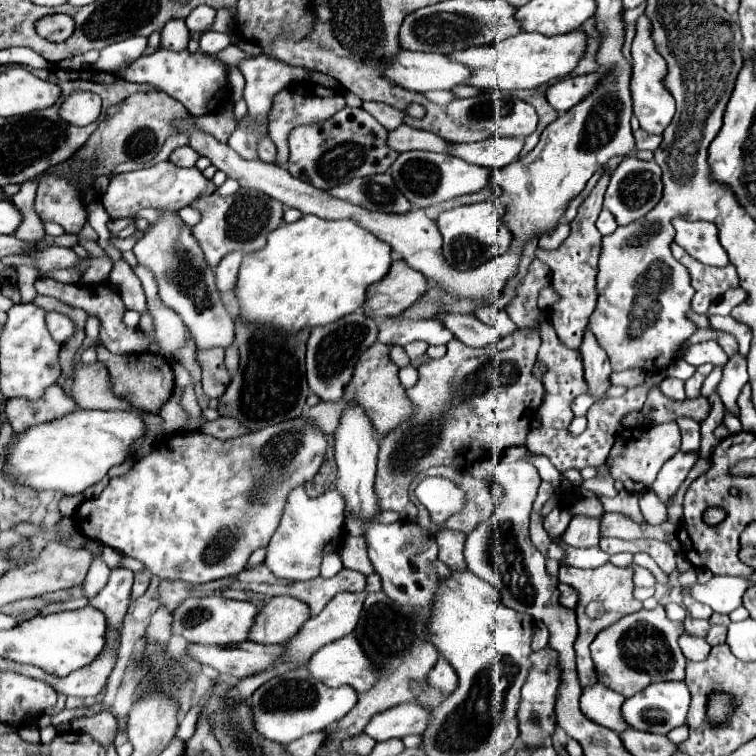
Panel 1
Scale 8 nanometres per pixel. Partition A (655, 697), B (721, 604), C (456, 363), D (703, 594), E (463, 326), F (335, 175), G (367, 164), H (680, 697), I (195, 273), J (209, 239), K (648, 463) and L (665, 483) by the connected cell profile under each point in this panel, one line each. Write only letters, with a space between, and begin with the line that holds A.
A H
B D
C
E
F G
I
J
K
L

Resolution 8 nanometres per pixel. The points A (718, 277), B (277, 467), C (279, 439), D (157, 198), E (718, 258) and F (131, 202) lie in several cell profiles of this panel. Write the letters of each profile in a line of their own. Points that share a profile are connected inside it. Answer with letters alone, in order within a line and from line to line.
A
B C
D F
E

